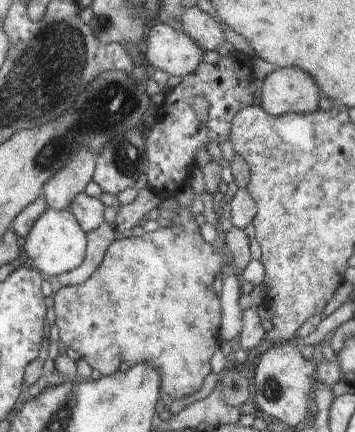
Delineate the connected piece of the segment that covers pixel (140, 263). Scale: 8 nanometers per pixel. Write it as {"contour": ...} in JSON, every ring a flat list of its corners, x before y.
{"contour":[[187,182,187,184,183,186,183,190,177,193,176,199,178,208,175,211,177,216,171,218,171,226,160,226,157,230,147,233,136,231,131,237,115,239,106,250,104,259,97,267,97,270,95,270,83,284,62,287,53,297,56,314,55,322,59,328,59,338,61,342,68,348,73,348,73,350,79,354,80,358,83,358,83,360,91,366,92,370,97,370,97,372,101,372,103,377,108,377,114,372,119,371,119,366,121,366,123,362,137,365,147,363,159,373,162,392,169,394,173,399,182,399,184,396,189,396,189,394,195,394,195,392,202,388,206,376,212,372,210,361,213,353,217,350,217,347,220,346,221,338,219,330,222,319,222,306,217,292,217,279,215,276,220,272,224,261,229,262,227,250,222,247,219,242,209,244,201,236,201,228,197,225,195,216,191,213,190,209,191,204,193,204,193,201,198,196,197,194,193,194,191,186,193,186,193,184]]}

